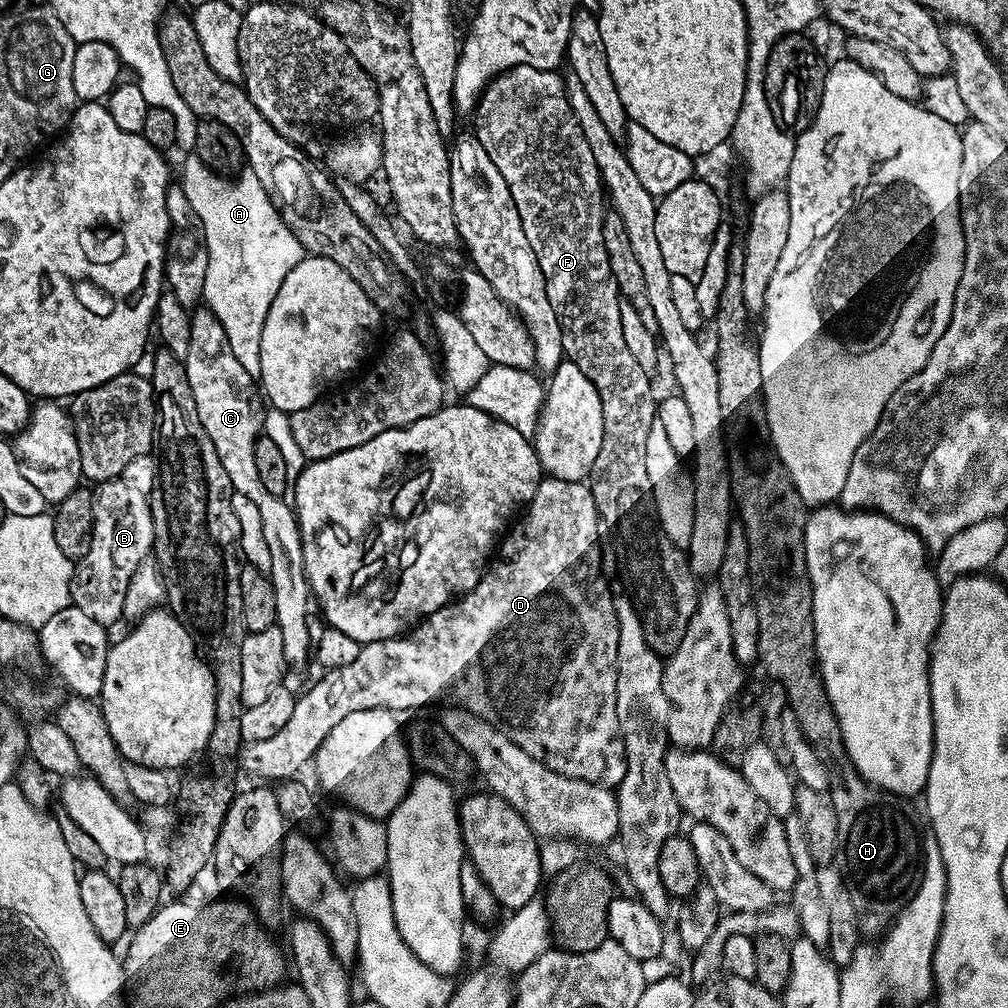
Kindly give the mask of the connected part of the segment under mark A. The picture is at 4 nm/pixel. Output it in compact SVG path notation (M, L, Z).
M195 154L185 155L183 159L184 177L178 180L178 184L183 188L194 213L202 220L206 250L209 251L203 303L222 324L226 339L239 364L252 377L259 377L262 366L262 326L266 326L270 302L274 302L274 294L278 294L278 286L282 286L286 274L290 274L290 270L294 270L294 266L304 260L304 247L302 242L298 242L298 238L294 238L290 226L286 226L281 216L273 215L273 220L268 217L268 212L276 212L276 201L269 196L262 182L258 182L258 174L244 170L239 173L241 176L237 180L227 180L227 175L212 169Z

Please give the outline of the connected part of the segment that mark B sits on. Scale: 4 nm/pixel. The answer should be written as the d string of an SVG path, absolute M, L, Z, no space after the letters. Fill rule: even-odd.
M122 478L99 483L93 491L92 500L91 544L88 554L77 561L73 569L71 598L73 607L80 609L82 614L89 615L90 618L108 628L112 626L112 623L121 621L130 579L155 547L153 516L151 501L147 494L138 492L129 481Z

